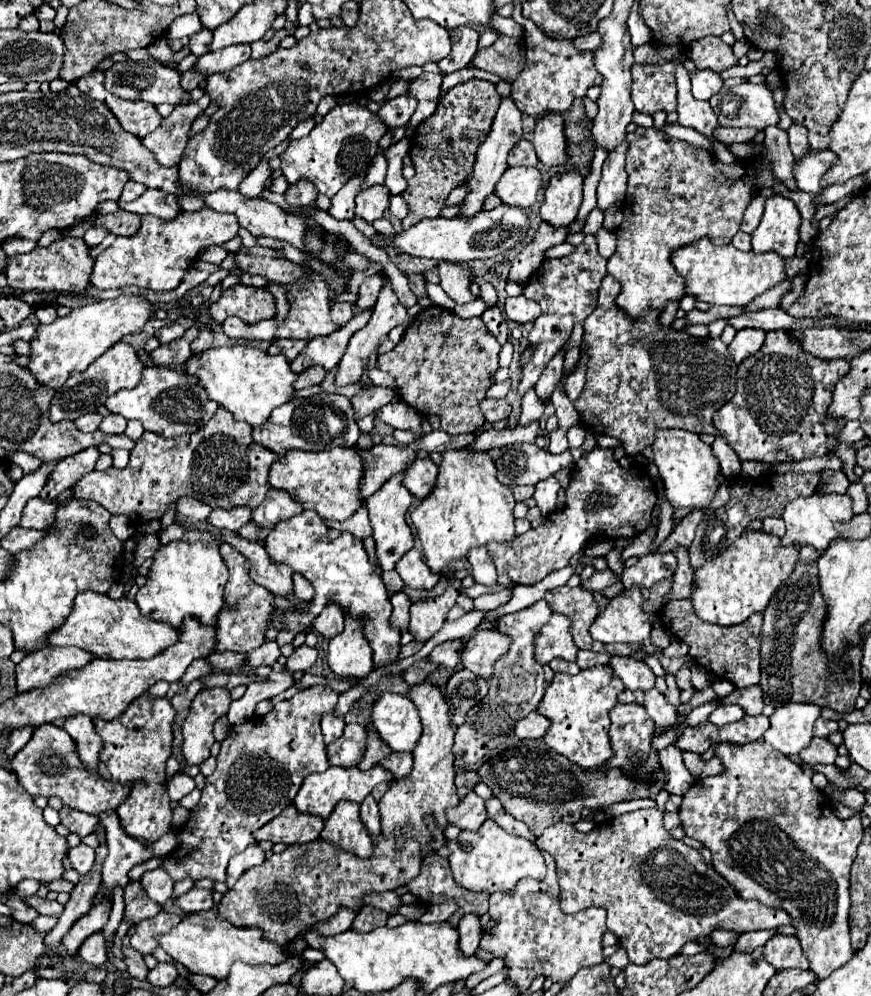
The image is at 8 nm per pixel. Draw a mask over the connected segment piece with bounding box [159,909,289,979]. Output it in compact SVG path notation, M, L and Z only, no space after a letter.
M215 909L193 913L187 919L183 919L177 927L169 931L169 935L159 939L159 945L181 965L185 965L191 973L209 975L215 979L225 979L229 975L229 967L233 961L245 961L245 963L281 963L289 957L289 953L267 941L261 935L261 929L255 927L233 927L225 921L219 921L215 917Z

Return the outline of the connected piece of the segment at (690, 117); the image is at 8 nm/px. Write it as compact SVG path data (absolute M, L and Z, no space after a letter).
M683 67L677 69L677 113L679 113L679 125L697 129L697 131L709 135L709 139L711 139L711 133L717 127L717 117L711 111L711 107L709 107L707 101L697 101L697 99L691 97L691 75Z

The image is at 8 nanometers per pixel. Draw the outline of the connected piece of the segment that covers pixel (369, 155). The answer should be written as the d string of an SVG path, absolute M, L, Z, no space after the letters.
M345 103L331 109L313 131L297 141L291 141L289 147L281 153L281 171L289 185L307 179L319 193L333 197L351 177L365 173L371 161L379 155L379 139L387 133L385 123L371 113L369 109L357 103Z

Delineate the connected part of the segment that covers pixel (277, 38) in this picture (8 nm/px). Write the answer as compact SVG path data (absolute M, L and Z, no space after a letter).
M283 28L283 31L278 31L268 41L259 40L251 44L251 58L258 59L274 52L278 47L280 41L289 35L289 32Z

